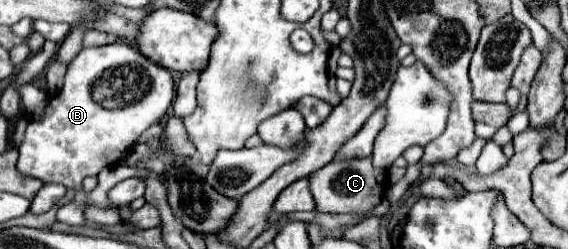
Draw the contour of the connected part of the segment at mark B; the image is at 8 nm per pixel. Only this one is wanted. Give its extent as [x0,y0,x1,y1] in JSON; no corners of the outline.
[17,43,171,199]

